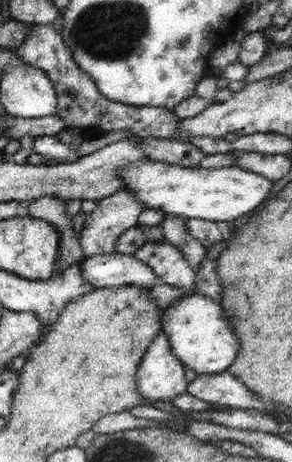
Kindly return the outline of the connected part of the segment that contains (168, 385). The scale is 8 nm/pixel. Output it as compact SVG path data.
M162 331L152 339L142 356L136 374L137 391L146 399L171 402L172 398L187 391L189 384L184 371L185 365L172 353L168 334Z

